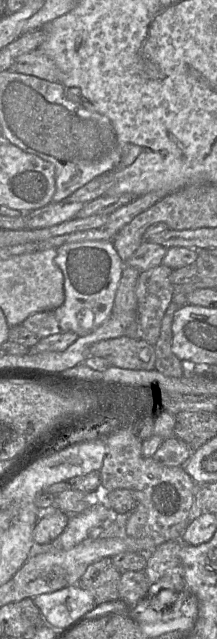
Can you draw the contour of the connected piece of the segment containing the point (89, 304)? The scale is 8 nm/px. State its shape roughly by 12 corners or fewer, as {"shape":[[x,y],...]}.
{"shape":[[112,241],[59,246],[64,303],[22,325],[90,334],[113,313],[125,262]]}

